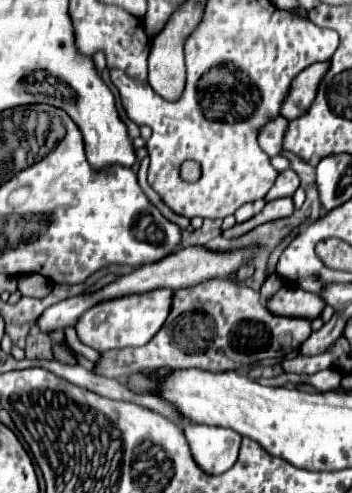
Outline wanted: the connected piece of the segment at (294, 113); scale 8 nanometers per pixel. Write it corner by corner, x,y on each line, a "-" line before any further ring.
331,61
315,63
315,65
309,65
303,73
299,73
299,77
295,77
295,81
291,83
291,97
287,97
287,101
283,103
285,119
291,121
295,117
301,117
311,107
317,87
325,77
325,73
329,71
329,67
331,67

